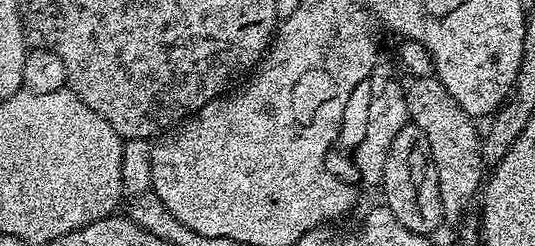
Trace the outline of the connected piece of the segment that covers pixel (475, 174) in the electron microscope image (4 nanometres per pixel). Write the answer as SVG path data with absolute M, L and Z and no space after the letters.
M408 77L405 82L407 91L407 112L410 121L429 140L429 152L437 168L437 184L441 196L443 217L448 223L458 223L468 213L471 201L476 201L485 182L485 163L481 156L481 130L476 119L465 112L453 96L439 83L438 78Z

